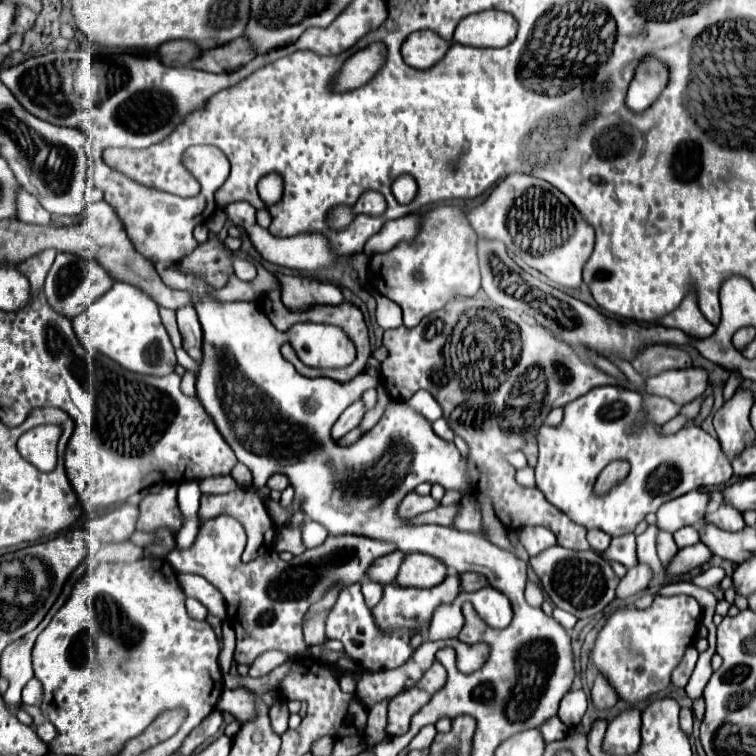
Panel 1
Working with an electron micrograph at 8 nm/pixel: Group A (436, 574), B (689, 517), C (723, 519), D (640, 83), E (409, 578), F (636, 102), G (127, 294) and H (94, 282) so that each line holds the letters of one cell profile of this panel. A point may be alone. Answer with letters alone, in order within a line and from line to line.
A E
B
C
D F
G
H

